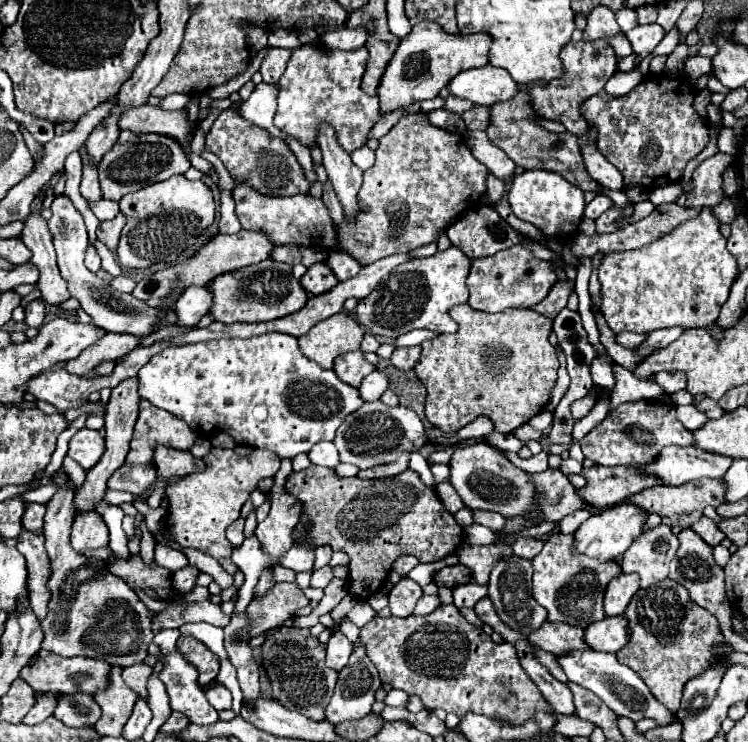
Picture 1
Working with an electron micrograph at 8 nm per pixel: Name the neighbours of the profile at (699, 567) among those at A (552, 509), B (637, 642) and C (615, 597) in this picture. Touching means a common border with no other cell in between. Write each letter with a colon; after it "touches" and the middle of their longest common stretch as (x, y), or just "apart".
A: apart
B: touches (697, 604)
C: apart

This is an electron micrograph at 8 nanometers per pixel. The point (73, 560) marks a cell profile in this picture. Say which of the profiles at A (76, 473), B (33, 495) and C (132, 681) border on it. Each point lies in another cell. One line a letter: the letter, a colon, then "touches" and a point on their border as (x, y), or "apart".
A: touches (66, 472)
B: touches (53, 493)
C: touches (133, 664)

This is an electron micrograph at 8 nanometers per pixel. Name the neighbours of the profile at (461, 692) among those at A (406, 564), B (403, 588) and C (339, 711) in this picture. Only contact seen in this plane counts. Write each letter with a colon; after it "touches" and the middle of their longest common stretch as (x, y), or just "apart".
A: apart
B: touches (400, 616)
C: touches (369, 658)

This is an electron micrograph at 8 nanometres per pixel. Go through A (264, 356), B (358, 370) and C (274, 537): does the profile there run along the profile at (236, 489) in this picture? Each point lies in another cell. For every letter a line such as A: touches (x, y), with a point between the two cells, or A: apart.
A: touches (267, 450)
B: apart
C: touches (279, 467)

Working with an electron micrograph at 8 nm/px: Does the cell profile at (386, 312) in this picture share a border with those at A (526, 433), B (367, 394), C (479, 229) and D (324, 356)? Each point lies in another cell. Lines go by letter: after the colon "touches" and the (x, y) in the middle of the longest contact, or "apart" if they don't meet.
A: apart
B: apart
C: touches (461, 251)
D: touches (359, 323)

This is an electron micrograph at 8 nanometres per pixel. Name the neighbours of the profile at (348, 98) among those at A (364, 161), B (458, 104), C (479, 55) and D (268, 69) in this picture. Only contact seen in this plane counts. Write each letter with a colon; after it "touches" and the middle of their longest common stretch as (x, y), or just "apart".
A: touches (358, 148)
B: apart
C: touches (379, 106)
D: touches (285, 67)

